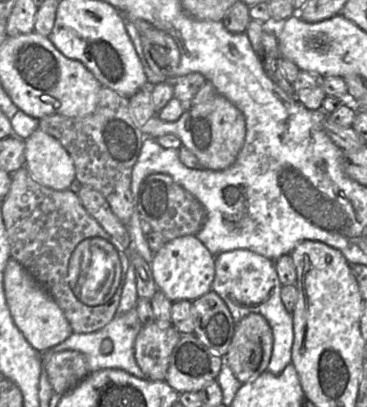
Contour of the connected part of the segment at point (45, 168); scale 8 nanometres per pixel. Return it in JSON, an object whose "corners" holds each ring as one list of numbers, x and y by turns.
{"corners":[[40,128,25,140,25,167,40,184,66,190,75,179,73,160,65,148]]}

